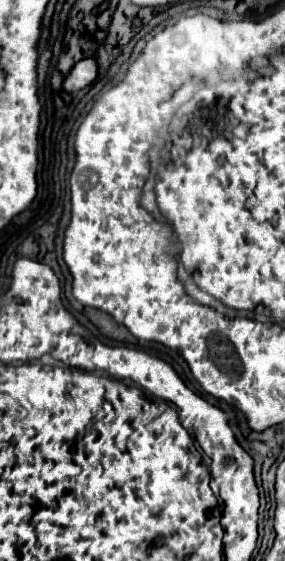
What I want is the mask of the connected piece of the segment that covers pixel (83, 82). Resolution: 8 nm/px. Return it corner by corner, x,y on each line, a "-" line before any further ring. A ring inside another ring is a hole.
85,58
85,60
79,60
73,70
69,72
69,76
65,78
63,82
63,90
67,92
79,92
83,90
85,86
89,86
91,82
95,82
99,74
99,62
95,58

